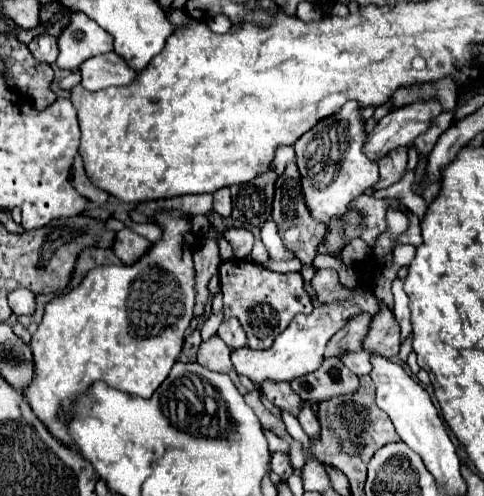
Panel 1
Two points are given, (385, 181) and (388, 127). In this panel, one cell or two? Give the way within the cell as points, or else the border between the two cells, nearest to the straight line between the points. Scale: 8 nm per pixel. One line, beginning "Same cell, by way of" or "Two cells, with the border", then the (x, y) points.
Two cells, with the border (377, 162), (380, 161), (382, 157), (388, 156), (388, 153), (392, 152), (394, 149), (403, 146), (408, 146)

